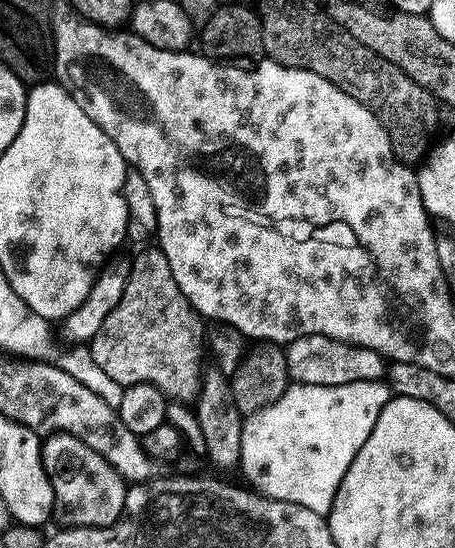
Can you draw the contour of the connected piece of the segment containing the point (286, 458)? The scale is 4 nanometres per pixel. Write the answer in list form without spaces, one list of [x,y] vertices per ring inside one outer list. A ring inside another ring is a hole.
[[[381,379],[351,381],[339,386],[290,384],[280,398],[244,418],[240,472],[245,472],[246,479],[250,481],[246,482],[264,497],[295,503],[322,515],[328,514],[339,483],[343,475],[347,475],[347,467],[351,467],[359,447],[367,443],[367,435],[371,435],[371,427],[375,427],[390,396],[388,384]]]

